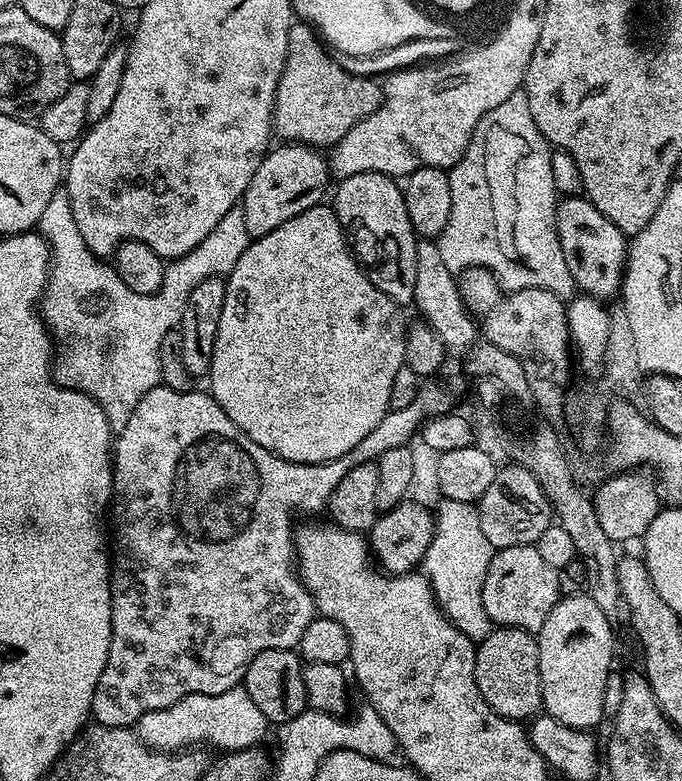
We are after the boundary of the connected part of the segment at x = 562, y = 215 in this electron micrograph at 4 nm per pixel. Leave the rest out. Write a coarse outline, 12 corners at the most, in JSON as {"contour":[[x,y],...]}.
{"contour":[[588,201],[556,206],[562,258],[585,296],[624,287],[624,232]]}

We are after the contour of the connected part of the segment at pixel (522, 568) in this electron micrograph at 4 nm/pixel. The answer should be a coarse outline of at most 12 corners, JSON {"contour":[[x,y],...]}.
{"contour":[[533,545],[493,551],[482,606],[539,633],[562,595]]}

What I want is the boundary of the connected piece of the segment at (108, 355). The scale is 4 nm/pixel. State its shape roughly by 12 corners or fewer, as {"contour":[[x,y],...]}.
{"contour":[[57,190],[38,311],[52,378],[113,430],[160,384],[190,290],[248,249],[243,207],[134,294]]}

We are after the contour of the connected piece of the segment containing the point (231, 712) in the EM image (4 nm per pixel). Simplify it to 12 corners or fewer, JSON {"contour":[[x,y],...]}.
{"contour":[[240,684],[188,692],[134,725],[147,748],[255,747],[269,722]]}

